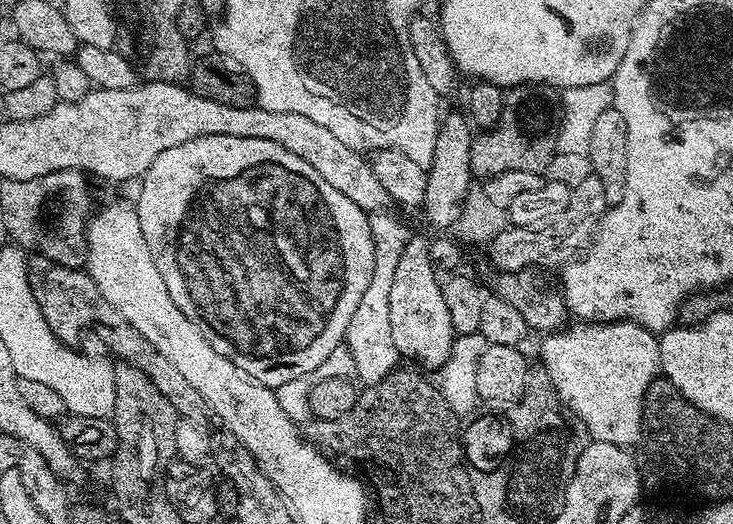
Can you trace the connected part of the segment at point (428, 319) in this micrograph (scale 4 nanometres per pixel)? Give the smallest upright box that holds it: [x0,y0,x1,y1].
[390,235,457,370]

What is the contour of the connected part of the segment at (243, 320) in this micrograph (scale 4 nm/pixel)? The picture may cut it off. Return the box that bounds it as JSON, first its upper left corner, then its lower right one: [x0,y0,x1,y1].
[134,134,374,390]

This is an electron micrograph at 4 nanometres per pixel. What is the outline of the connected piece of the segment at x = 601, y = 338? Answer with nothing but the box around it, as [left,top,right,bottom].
[543,320,661,445]

